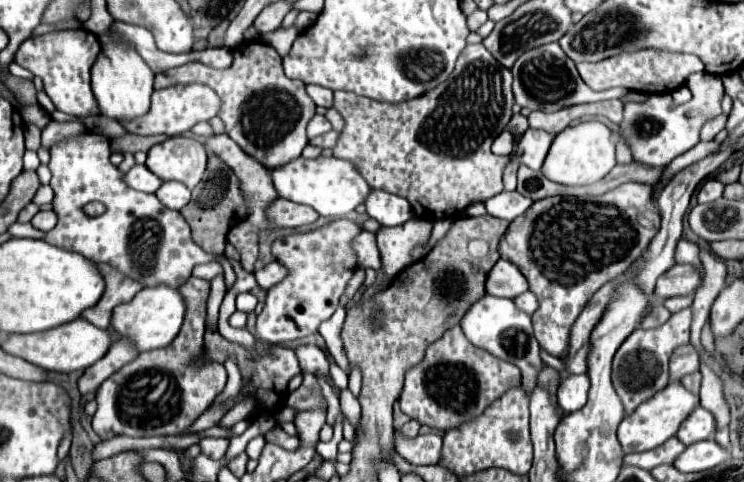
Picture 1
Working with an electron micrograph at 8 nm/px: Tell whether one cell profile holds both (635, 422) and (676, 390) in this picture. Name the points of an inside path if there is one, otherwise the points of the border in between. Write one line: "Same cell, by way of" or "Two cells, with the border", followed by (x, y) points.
Same cell, by way of (642, 428), (652, 416)

